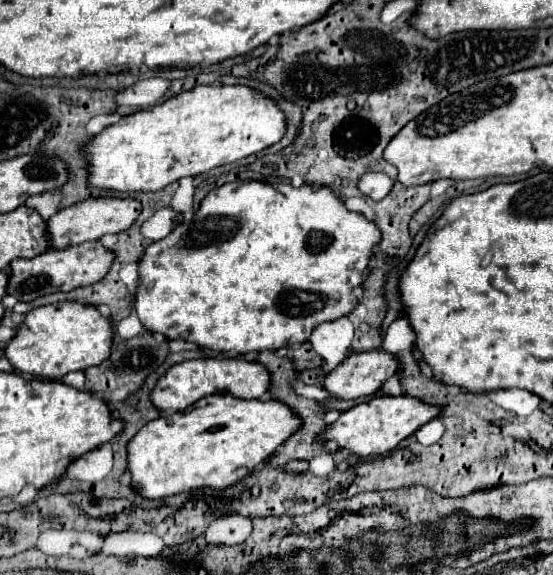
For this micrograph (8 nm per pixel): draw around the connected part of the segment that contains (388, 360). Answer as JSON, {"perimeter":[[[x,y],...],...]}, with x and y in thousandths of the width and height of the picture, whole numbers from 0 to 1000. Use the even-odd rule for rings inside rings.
{"perimeter":[[[669,609],[626,623],[608,643],[586,657],[586,675],[604,692],[640,696],[651,689],[676,689],[694,664],[709,657],[723,640],[712,616],[698,609]]]}

